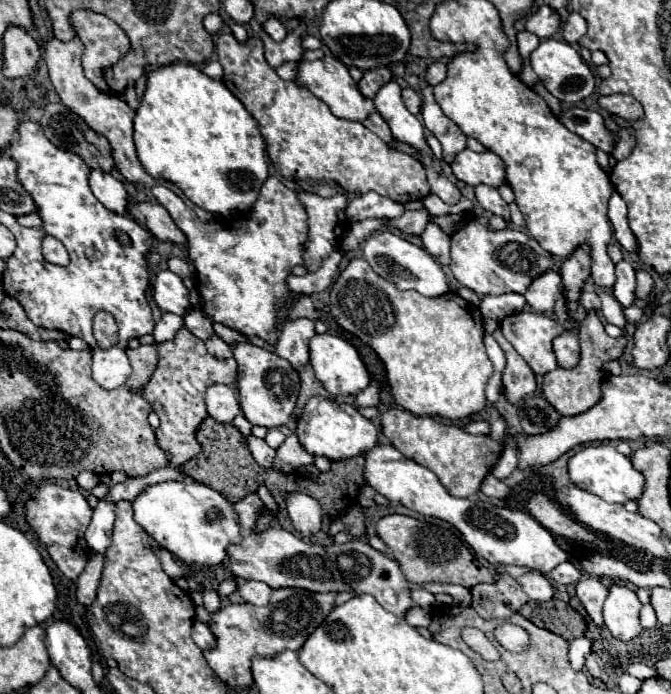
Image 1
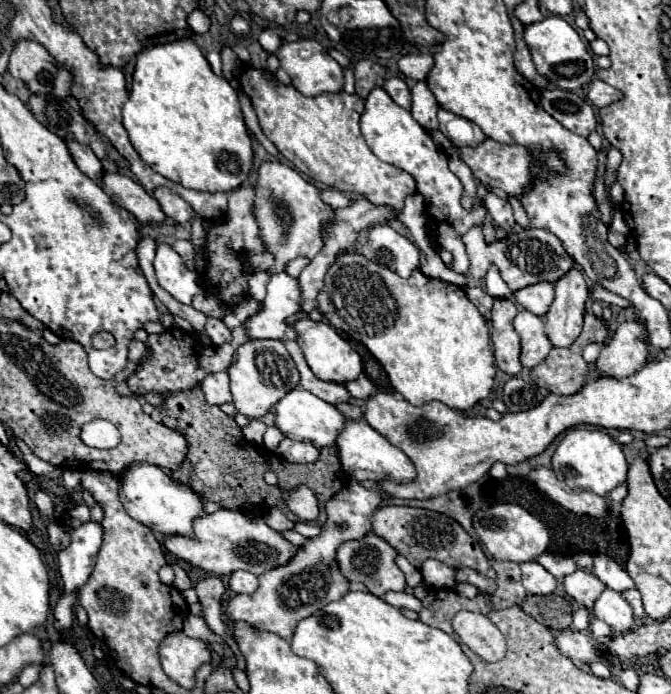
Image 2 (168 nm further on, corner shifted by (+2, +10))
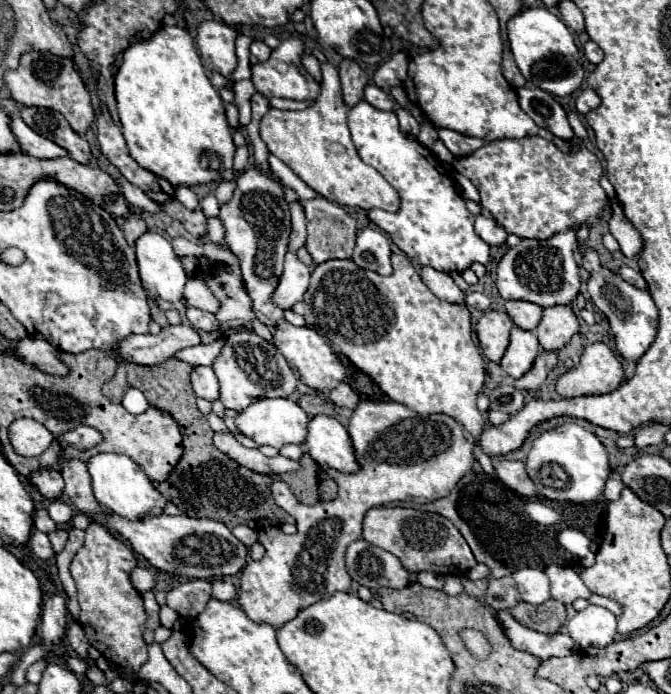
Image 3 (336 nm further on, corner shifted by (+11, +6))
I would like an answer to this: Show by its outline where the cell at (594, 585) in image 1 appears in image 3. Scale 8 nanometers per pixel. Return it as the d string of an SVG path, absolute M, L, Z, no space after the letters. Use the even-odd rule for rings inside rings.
M550 564L546 568L546 574L552 584L552 598L554 600L568 604L568 602L574 602L576 598L590 598L590 590L586 588L582 578L572 568Z

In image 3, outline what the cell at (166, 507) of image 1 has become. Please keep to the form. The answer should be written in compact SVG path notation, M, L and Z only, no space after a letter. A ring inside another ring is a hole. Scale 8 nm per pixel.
M96 454L86 462L90 480L92 480L92 490L96 500L106 506L108 510L128 518L128 520L138 520L144 514L162 514L166 506L166 498L152 486L148 476L142 472L142 468L124 454Z

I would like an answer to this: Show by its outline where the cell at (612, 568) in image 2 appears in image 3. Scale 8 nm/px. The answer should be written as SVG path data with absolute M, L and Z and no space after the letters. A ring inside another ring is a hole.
M562 530L558 540L570 554L578 556L584 566L594 564L594 554L590 552L590 544L588 544L590 540L580 530Z

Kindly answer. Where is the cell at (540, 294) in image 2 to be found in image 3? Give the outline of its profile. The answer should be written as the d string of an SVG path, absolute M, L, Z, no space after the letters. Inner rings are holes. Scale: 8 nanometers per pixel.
M508 300L506 302L506 312L514 326L524 328L524 330L534 330L542 318L542 308L532 304L532 302L522 302L522 300Z

